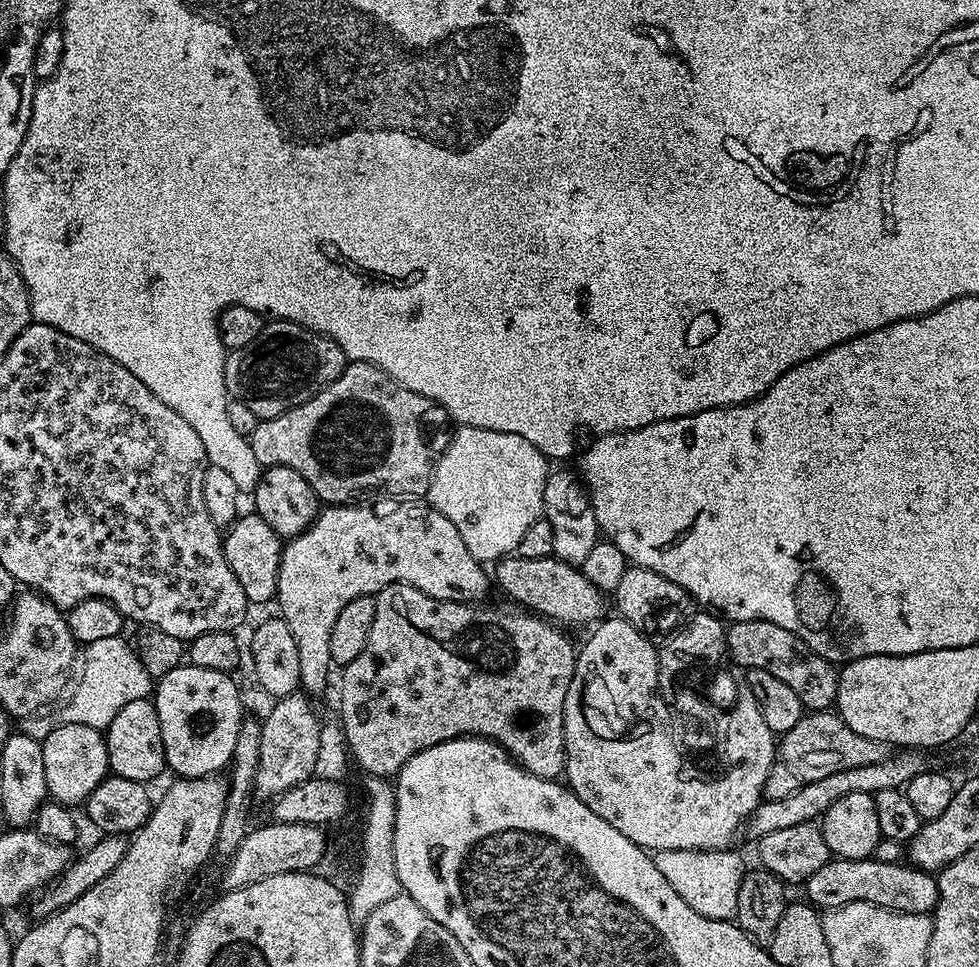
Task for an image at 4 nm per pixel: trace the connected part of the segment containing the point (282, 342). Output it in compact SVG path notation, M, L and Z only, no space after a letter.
M273 319L250 346L231 349L224 358L224 381L229 397L244 403L259 420L269 420L309 400L325 384L334 382L350 363L333 340L309 332L301 324Z

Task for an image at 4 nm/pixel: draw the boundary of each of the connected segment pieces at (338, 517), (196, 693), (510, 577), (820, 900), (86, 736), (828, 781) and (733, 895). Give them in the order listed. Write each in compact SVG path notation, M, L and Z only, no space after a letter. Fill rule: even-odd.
M404 502L397 512L388 512L385 516L379 516L376 512L371 512L368 508L360 508L364 506L328 506L317 515L316 521L312 523L301 536L293 536L284 544L284 553L280 556L280 574L278 576L278 586L276 587L275 603L280 604L279 615L286 622L286 626L290 626L290 634L294 634L294 642L298 645L298 668L300 670L300 688L305 693L320 692L328 684L328 679L332 676L334 665L330 658L330 634L334 630L334 621L337 620L338 614L342 614L342 609L350 602L354 602L354 598L359 596L371 596L381 592L386 586L391 584L409 584L418 590L422 590L422 594L426 594L435 600L449 600L455 604L476 604L488 592L488 584L490 588L490 576L484 573L485 565L474 558L474 554L470 554L470 550L466 550L466 542L462 542L462 534L458 534L458 529L454 527L454 522L450 522L450 518L442 515L437 508L433 508L427 502Z
M185 663L155 681L154 703L162 726L164 763L176 771L177 777L189 780L215 776L231 765L240 721L246 716L232 679L227 672L202 670Z
M513 554L495 561L494 568L496 568L496 576L494 572L495 587L497 584L516 603L513 605L519 606L529 613L541 618L549 618L562 626L568 626L564 624L588 624L587 626L592 626L605 615L605 593L600 592L598 586L594 586L594 582L590 582L590 578L586 578L584 571L575 564L568 564L565 560L557 560L553 555L546 558L522 558Z
M829 858L826 866L818 870L806 881L807 899L817 909L841 908L850 902L870 902L892 912L905 912L927 916L935 913L936 903L940 901L940 891L936 885L937 877L923 868L901 862L878 862L874 859L841 860Z
M57 723L42 741L42 762L46 765L49 797L65 806L83 805L110 774L105 733L99 728L81 724Z
M904 750L896 754L889 754L882 762L874 762L866 766L854 767L850 770L840 770L838 774L826 774L826 778L818 778L817 780L809 780L801 783L800 788L794 794L790 794L790 798L778 798L777 800L761 799L759 807L751 812L746 821L746 829L753 838L759 838L766 834L771 834L773 830L787 830L789 826L802 826L819 821L823 817L824 811L832 806L838 798L845 797L850 792L870 792L875 794L878 790L886 790L887 788L904 788L917 772L923 772L929 767L927 755L917 754L912 750Z
M687 848L686 850L662 850L661 852L655 853L654 859L656 862L656 869L658 874L662 874L664 883L672 887L672 892L678 894L678 898L682 902L686 902L686 906L690 910L694 910L697 916L702 918L710 918L713 922L732 922L735 921L736 911L738 910L738 890L742 886L742 878L744 877L746 871L746 865L744 865L744 860L739 856L738 853L732 852L728 848Z

